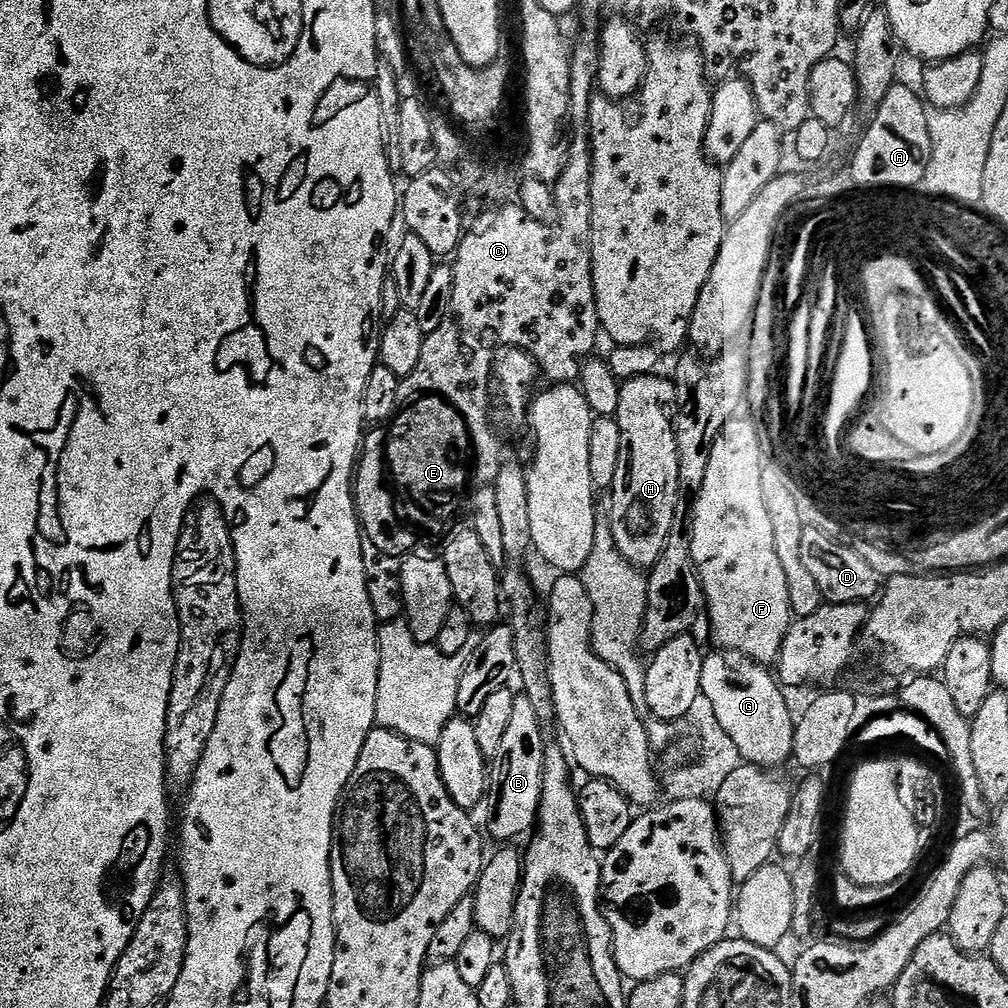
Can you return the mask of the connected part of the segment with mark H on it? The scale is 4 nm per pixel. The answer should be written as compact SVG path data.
M659 374L625 379L615 419L622 430L622 454L610 489L610 527L616 549L635 568L650 570L660 561L678 510L678 442L674 423L676 385Z

